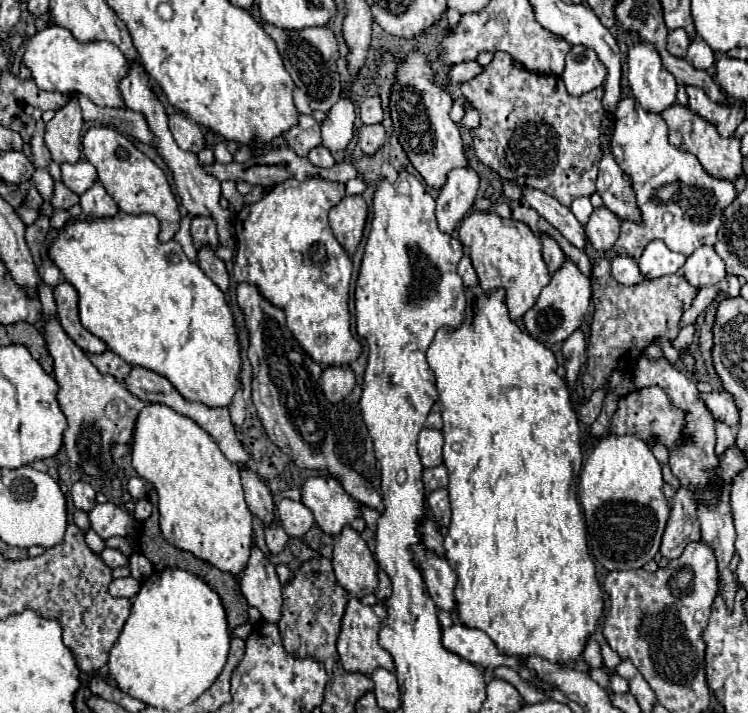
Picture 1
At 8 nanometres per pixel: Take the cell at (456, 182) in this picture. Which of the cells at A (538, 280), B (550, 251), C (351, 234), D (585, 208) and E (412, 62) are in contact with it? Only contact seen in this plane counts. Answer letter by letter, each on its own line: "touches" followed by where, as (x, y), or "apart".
A: touches (463, 219)
B: apart
C: apart
D: apart
E: touches (451, 170)

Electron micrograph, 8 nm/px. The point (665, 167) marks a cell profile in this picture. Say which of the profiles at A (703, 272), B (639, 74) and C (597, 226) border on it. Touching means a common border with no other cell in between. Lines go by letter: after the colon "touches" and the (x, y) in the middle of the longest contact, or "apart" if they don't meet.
A: touches (700, 246)
B: touches (643, 108)
C: touches (617, 237)

